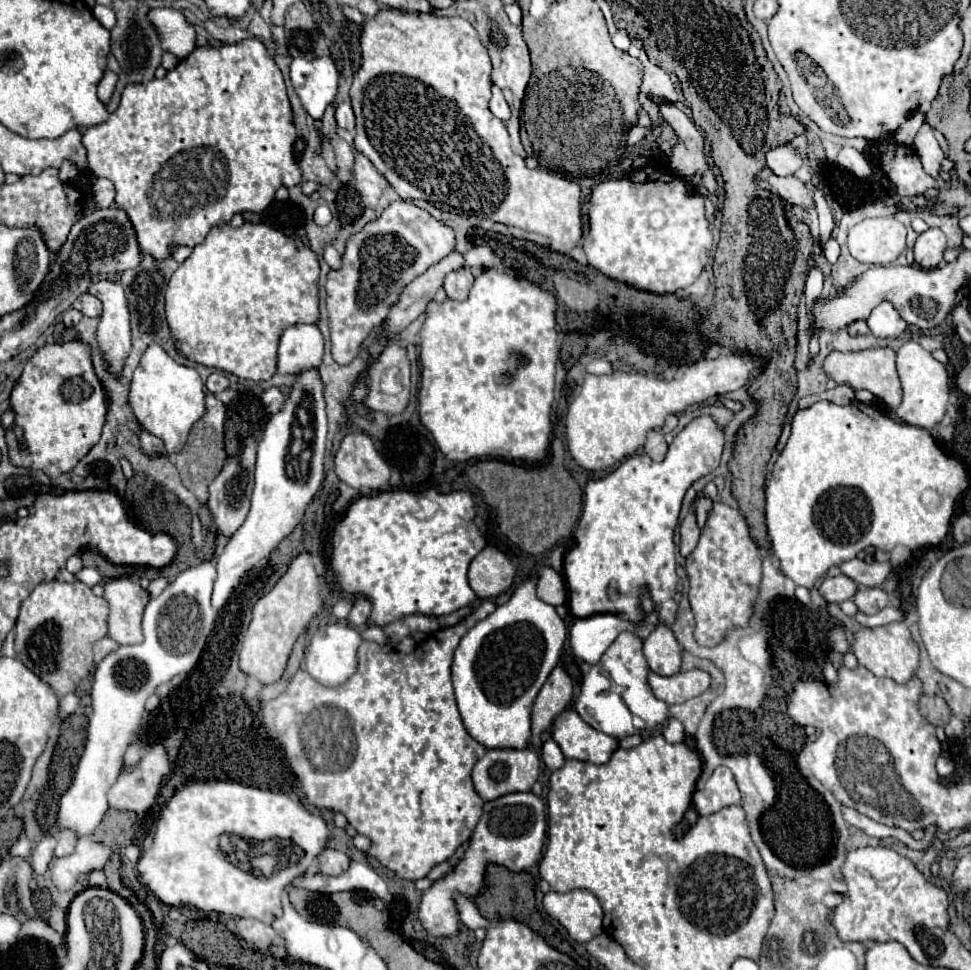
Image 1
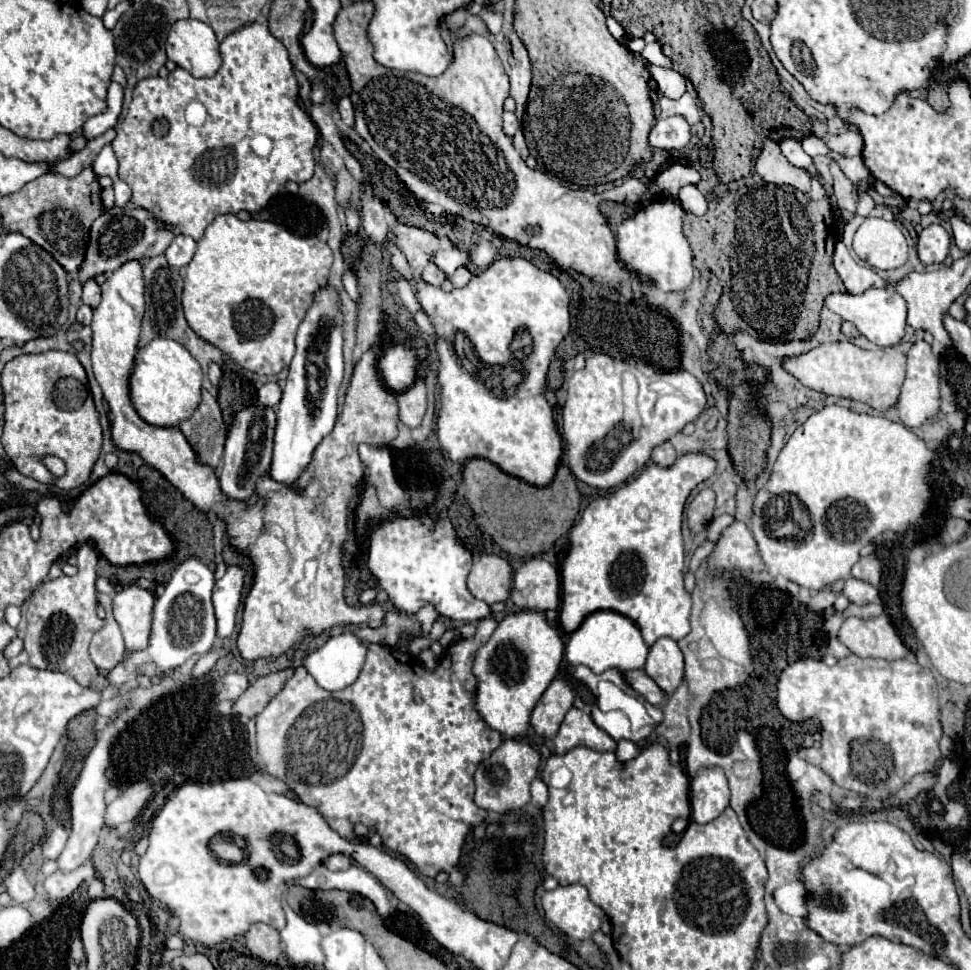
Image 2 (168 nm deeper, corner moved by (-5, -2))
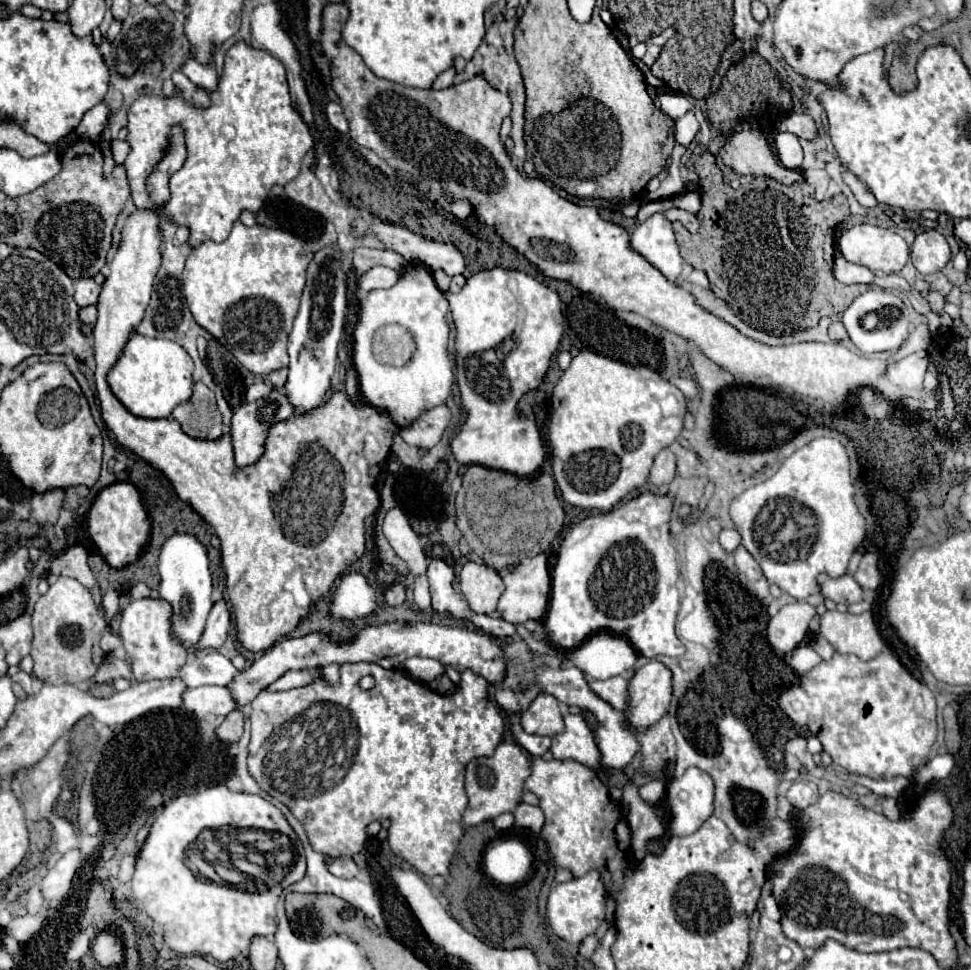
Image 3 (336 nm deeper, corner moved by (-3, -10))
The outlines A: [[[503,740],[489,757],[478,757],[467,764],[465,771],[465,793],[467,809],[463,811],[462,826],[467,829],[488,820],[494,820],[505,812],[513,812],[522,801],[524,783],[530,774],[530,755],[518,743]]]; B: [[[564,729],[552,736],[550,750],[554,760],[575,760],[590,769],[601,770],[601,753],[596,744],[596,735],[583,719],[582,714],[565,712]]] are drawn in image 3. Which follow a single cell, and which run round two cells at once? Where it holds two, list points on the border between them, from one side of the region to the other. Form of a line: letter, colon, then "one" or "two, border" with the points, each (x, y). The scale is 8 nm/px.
A: one
B: one

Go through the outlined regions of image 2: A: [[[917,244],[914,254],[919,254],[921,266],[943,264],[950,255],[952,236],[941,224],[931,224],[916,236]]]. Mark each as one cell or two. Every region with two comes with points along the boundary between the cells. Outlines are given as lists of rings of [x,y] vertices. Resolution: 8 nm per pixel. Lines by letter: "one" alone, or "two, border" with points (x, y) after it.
A: one

